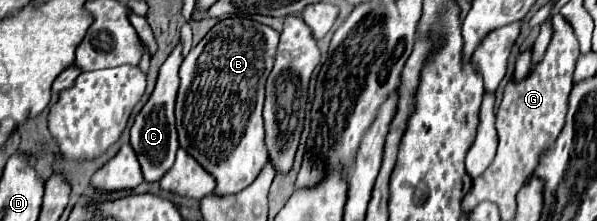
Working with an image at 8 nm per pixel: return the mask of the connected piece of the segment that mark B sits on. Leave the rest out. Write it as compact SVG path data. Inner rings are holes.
M225 18L219 20L203 40L191 48L181 64L181 86L177 92L175 118L179 144L185 148L205 170L217 178L217 194L237 194L247 188L267 162L265 130L263 130L263 100L265 80L273 68L279 44L279 32L271 26L259 24L251 18Z

